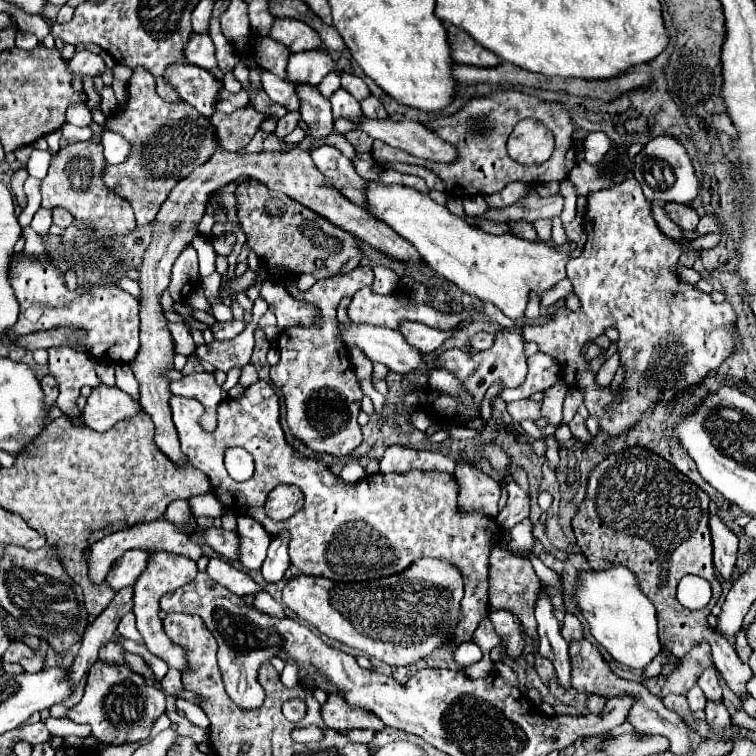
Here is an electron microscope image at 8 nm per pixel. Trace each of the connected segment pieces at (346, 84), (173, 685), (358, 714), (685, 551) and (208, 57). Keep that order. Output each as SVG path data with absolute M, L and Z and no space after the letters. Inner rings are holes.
M342 73L342 87L344 87L346 91L350 91L358 101L362 101L364 97L370 95L366 83L364 83L360 77L352 75L352 73Z
M170 669L168 673L166 673L166 677L160 681L160 685L162 685L162 689L164 689L164 693L168 693L168 695L174 695L174 697L178 697L182 691L184 691L184 687L182 687L182 679L180 679L180 671L174 671L174 669Z
M330 695L326 699L326 703L322 705L322 721L326 727L336 729L336 731L344 731L344 729L374 729L380 731L384 727L384 723L374 717L370 711L362 711L362 709L350 709L350 705L346 705L343 696Z
M624 447L608 455L590 471L586 497L572 519L572 529L578 547L592 569L602 569L606 561L614 561L624 563L638 575L644 595L656 607L658 639L662 649L670 653L688 653L700 641L710 643L714 665L728 687L736 695L746 693L746 683L752 677L750 667L740 661L734 645L708 625L708 615L719 600L722 589L712 561L708 495L694 481L646 447ZM688 573L700 575L712 583L714 597L700 611L690 611L676 599L676 585Z
M192 33L186 47L184 47L184 57L198 65L198 67L204 67L208 71L212 71L218 79L222 79L224 75L220 73L220 69L216 67L216 59L214 59L214 45L212 45L212 39L210 35L196 35Z

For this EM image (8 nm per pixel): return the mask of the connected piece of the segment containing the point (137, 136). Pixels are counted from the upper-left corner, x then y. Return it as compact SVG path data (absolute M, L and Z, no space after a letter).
M136 67L128 81L128 101L124 109L116 109L108 115L104 125L92 123L94 143L102 143L102 131L112 131L130 141L130 155L120 165L104 167L104 183L118 197L130 201L136 213L136 223L150 223L160 205L170 195L172 187L190 175L192 169L204 165L210 155L218 151L218 137L214 135L214 125L204 115L198 115L188 103L168 103L156 93L156 79L144 67Z

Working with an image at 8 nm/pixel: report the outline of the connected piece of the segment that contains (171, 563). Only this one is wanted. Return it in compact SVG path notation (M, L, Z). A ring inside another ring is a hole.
M150 553L148 557L148 565L144 569L144 573L136 579L134 583L134 615L136 615L136 625L138 625L138 631L142 633L144 641L146 641L146 647L150 653L158 655L160 659L164 659L170 667L176 667L176 669L184 669L186 667L186 655L182 651L182 647L170 643L168 635L164 633L162 629L162 621L158 617L158 611L160 611L160 597L168 591L174 591L186 583L190 583L194 577L196 577L198 569L196 569L196 563L192 559L186 559L186 555L178 555L178 553Z

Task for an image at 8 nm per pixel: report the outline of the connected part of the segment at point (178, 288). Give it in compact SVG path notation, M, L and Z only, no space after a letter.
M188 245L172 267L172 281L168 287L172 299L176 303L182 303L184 301L184 283L186 283L186 295L190 295L192 289L198 285L198 281L200 281L200 273L198 273L196 249L192 245Z

